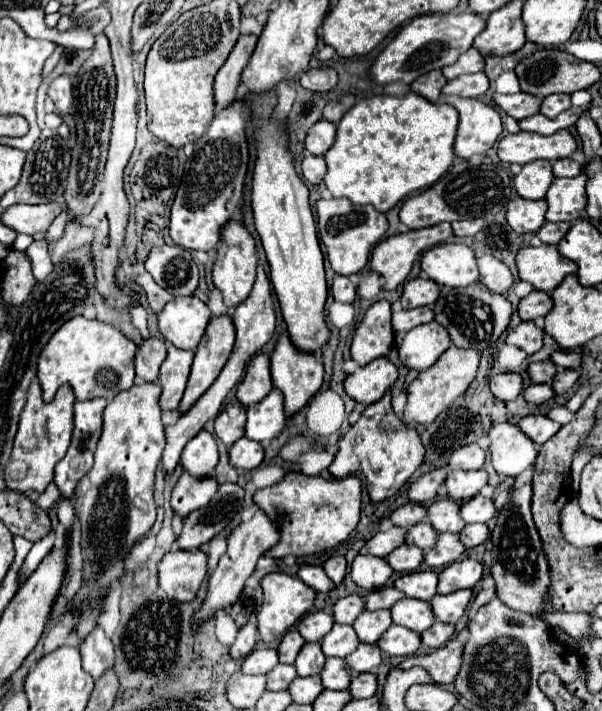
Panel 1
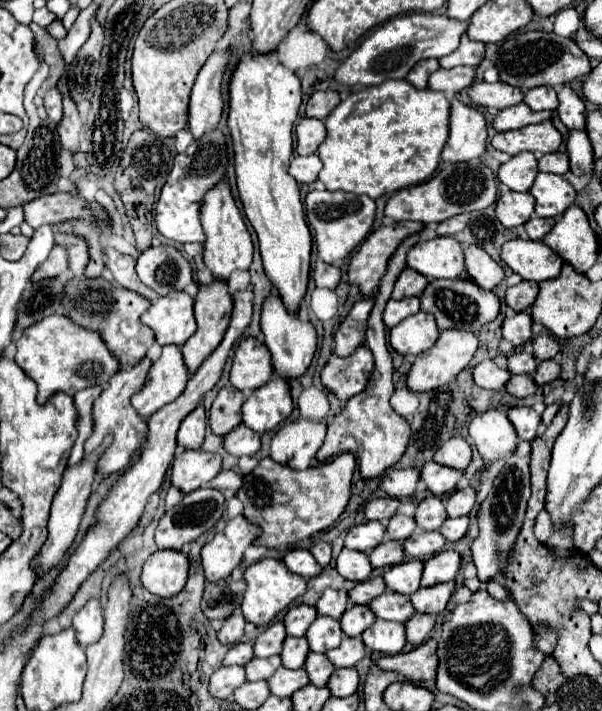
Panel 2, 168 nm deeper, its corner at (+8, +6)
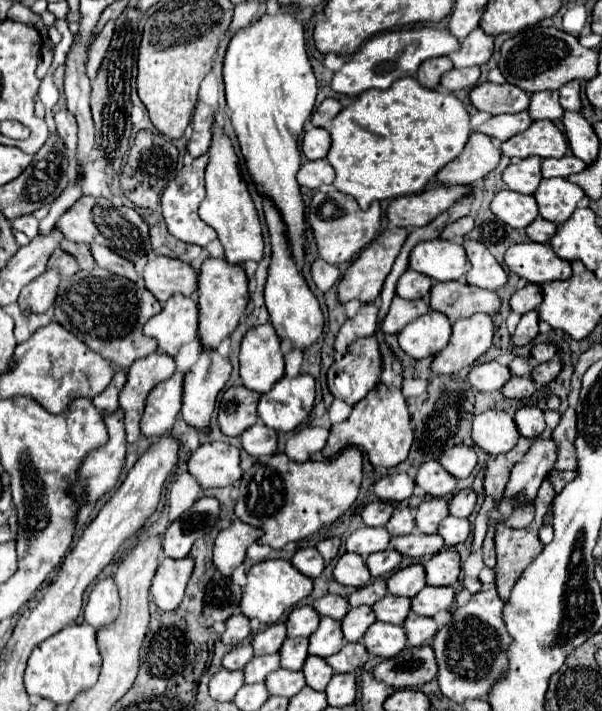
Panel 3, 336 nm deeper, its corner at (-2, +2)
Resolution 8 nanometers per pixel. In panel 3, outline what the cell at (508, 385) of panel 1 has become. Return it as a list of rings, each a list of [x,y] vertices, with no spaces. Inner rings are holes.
[[[485,362],[485,364],[477,364],[471,368],[469,372],[469,382],[475,390],[479,392],[493,392],[493,390],[501,390],[503,384],[507,384],[507,380],[511,378],[511,372],[507,366],[501,366],[499,362]]]

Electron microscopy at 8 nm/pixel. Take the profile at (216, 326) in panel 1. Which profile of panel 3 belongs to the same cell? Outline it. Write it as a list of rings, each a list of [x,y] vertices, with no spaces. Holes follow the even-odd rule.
[[[207,258],[199,272],[199,340],[203,350],[217,348],[237,328],[249,302],[247,276],[241,266],[231,266],[221,258]]]

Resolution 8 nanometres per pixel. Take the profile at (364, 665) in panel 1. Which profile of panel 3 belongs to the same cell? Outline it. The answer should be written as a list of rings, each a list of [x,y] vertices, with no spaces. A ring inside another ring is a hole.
[[[355,642],[355,644],[345,644],[341,652],[325,660],[335,672],[355,672],[369,660],[369,652],[363,642]]]

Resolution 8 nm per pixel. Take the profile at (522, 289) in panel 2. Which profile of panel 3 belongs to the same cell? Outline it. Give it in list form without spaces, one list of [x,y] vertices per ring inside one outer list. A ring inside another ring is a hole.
[[[527,284],[525,288],[519,288],[513,296],[511,296],[511,310],[517,314],[527,314],[529,310],[537,310],[541,304],[543,290],[539,284]]]

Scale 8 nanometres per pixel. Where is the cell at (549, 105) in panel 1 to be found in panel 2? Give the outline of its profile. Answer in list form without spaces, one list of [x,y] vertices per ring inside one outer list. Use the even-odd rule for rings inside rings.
[[[537,86],[533,90],[527,90],[523,102],[533,110],[555,110],[559,106],[557,92],[551,86]]]

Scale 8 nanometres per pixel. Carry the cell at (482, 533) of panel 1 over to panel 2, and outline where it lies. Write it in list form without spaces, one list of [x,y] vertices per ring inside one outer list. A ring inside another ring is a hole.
[[[461,516],[461,518],[447,518],[441,526],[441,534],[449,540],[449,542],[457,542],[465,536],[467,532],[467,526],[469,526],[469,518],[467,516]]]

